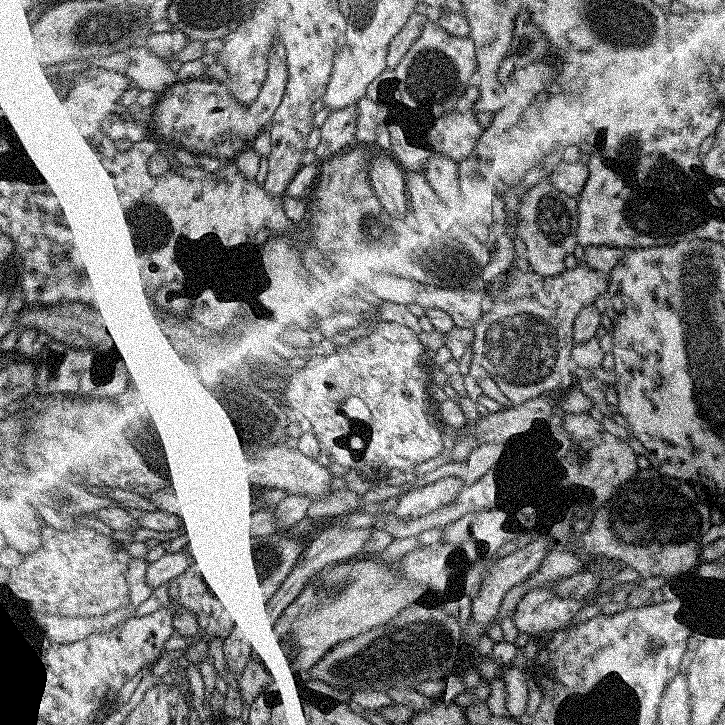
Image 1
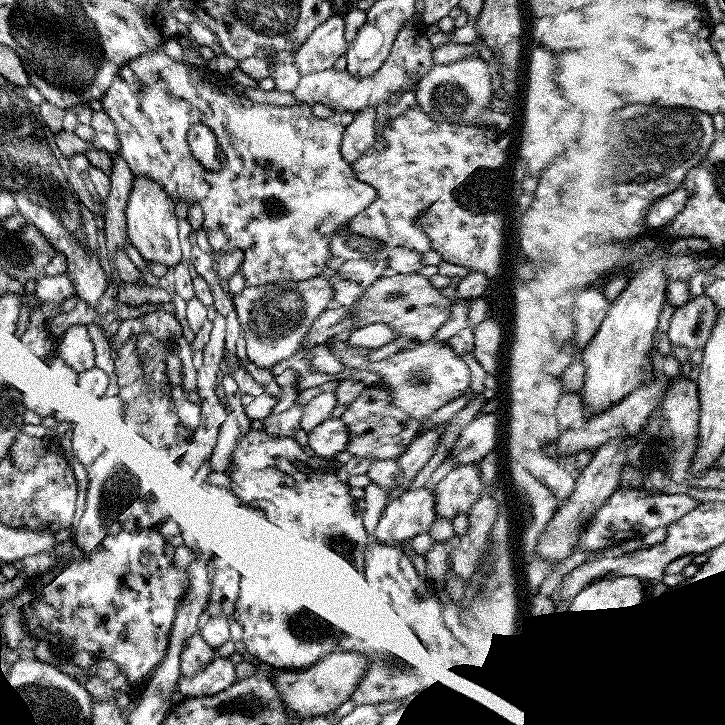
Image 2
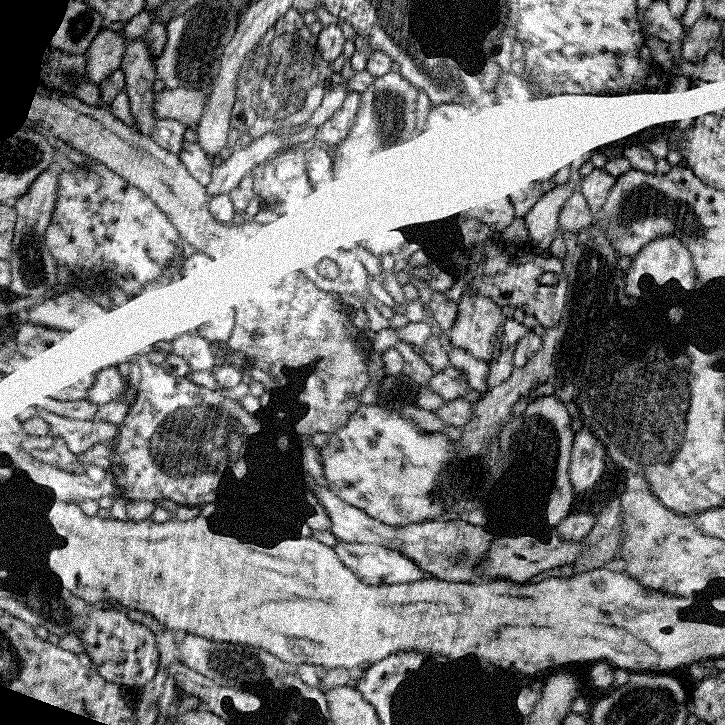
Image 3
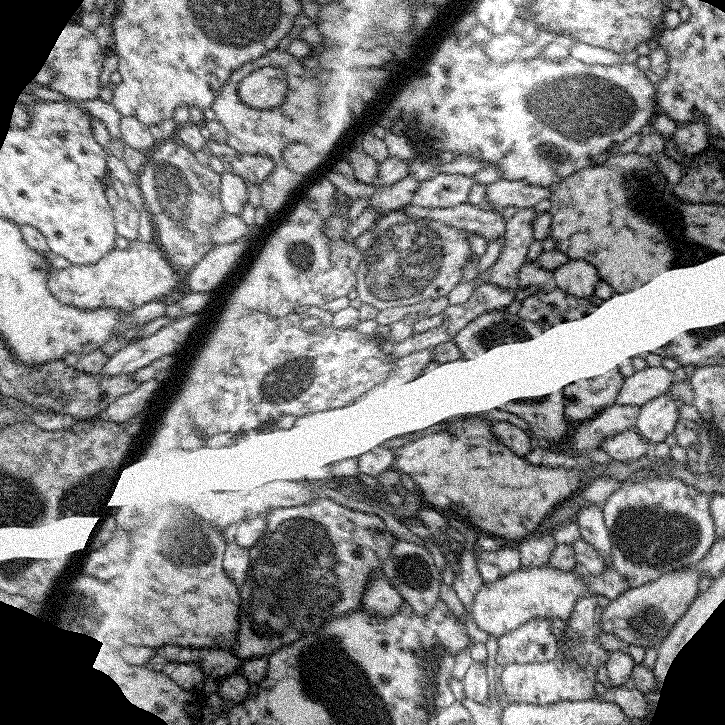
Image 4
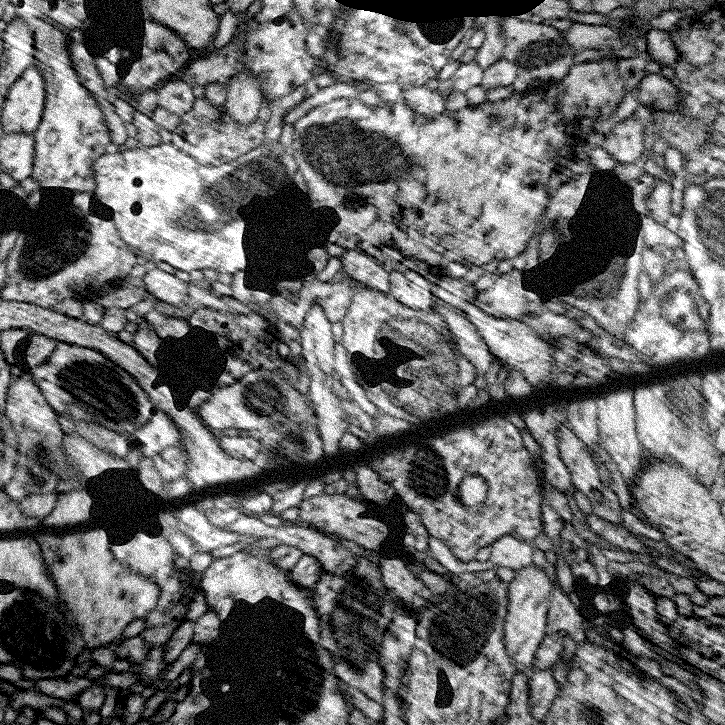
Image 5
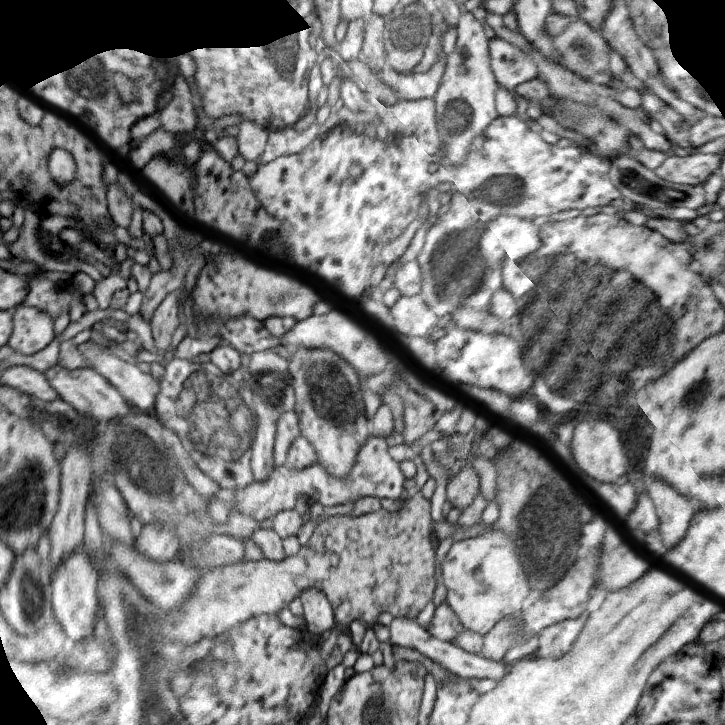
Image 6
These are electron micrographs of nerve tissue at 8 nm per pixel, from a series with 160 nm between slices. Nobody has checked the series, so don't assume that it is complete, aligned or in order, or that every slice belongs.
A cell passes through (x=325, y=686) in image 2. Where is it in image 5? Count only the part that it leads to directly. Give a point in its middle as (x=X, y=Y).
(x=73, y=132)

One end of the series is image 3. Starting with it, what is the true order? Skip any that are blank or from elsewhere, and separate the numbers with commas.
3, 6, 1, 5, 4, 2

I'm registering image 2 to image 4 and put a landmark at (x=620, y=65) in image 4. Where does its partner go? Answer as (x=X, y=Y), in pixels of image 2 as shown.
(x=75, y=519)

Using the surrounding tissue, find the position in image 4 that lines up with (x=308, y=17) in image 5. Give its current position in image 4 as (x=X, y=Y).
(x=696, y=6)

